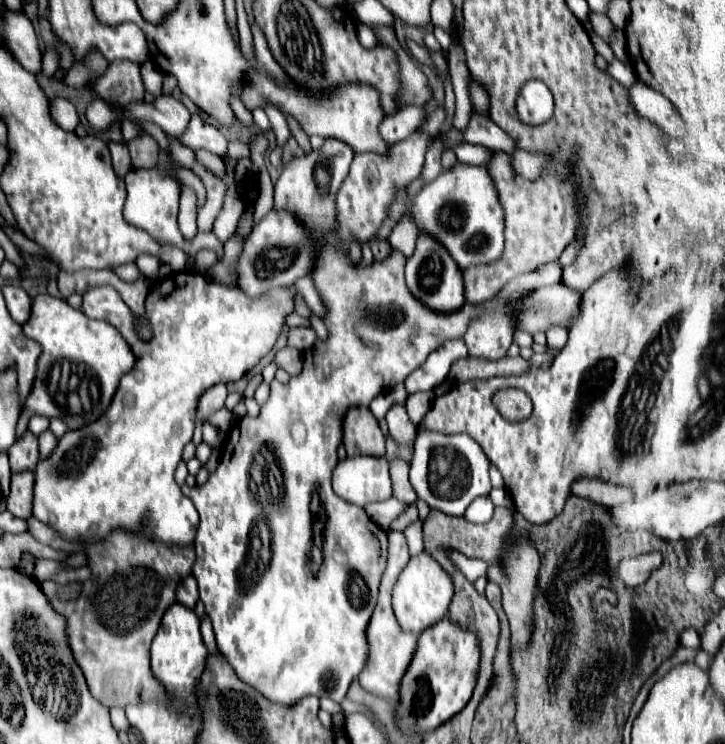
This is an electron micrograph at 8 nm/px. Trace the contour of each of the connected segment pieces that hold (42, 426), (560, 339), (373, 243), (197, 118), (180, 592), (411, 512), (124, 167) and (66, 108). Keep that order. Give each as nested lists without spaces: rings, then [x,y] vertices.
[[[32,415],[30,423],[28,423],[28,429],[34,433],[34,435],[40,435],[42,431],[48,429],[48,417],[42,417],[42,415]]]
[[[550,327],[546,331],[546,337],[548,337],[548,345],[552,349],[562,349],[568,343],[568,331],[562,327]]]
[[[373,237],[369,241],[369,246],[374,258],[378,260],[385,259],[388,256],[388,251],[390,251],[390,243],[387,240],[379,240]]]
[[[192,115],[190,127],[184,131],[180,141],[186,147],[208,149],[216,155],[222,155],[226,151],[226,145],[228,145],[226,137],[214,125],[210,125],[202,115]]]
[[[192,575],[184,577],[178,587],[176,587],[176,599],[186,605],[186,607],[194,607],[196,601],[198,601],[198,585],[196,585],[196,579]]]
[[[410,505],[410,507],[392,523],[392,529],[404,531],[410,523],[416,523],[416,521],[418,521],[418,509],[416,509],[416,505]]]
[[[110,141],[108,147],[110,147],[110,153],[112,153],[112,165],[114,165],[116,175],[124,177],[130,171],[130,167],[132,167],[126,143],[114,143],[114,141]]]
[[[54,99],[52,101],[52,113],[54,113],[56,121],[60,125],[64,125],[66,131],[74,131],[76,129],[78,113],[76,113],[76,107],[70,101],[66,101],[66,99]]]

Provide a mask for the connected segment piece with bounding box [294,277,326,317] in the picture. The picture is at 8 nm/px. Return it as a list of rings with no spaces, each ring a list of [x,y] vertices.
[[[304,277],[304,279],[296,279],[294,287],[296,287],[296,289],[298,289],[298,293],[304,297],[306,305],[310,307],[310,311],[312,311],[312,313],[316,313],[318,317],[322,317],[326,309],[324,309],[324,305],[322,305],[322,301],[320,301],[320,297],[318,297],[318,293],[316,293],[316,289],[314,289],[312,281],[310,281],[308,277]]]

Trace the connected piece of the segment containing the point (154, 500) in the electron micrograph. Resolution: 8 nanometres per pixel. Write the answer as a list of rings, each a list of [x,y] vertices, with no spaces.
[[[190,271],[168,275],[154,285],[146,297],[144,317],[152,327],[152,339],[148,343],[144,343],[134,327],[136,315],[112,287],[92,287],[82,297],[82,311],[88,317],[104,319],[118,327],[136,355],[136,367],[122,377],[108,411],[96,419],[96,423],[80,431],[66,431],[56,449],[46,459],[38,461],[34,471],[32,515],[50,525],[62,539],[74,543],[102,541],[112,531],[122,529],[166,545],[190,547],[196,537],[198,511],[180,491],[174,481],[174,471],[182,459],[184,445],[192,439],[196,401],[208,387],[240,379],[272,349],[284,325],[284,317],[294,309],[292,291],[282,287],[264,299],[250,299],[240,289],[212,283],[208,277],[198,277]]]

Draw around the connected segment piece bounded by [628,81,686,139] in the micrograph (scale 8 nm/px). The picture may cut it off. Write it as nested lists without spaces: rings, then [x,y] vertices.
[[[640,81],[632,85],[628,91],[630,101],[638,111],[638,115],[654,121],[664,129],[664,133],[668,133],[674,139],[686,137],[686,123],[680,119],[680,115],[676,115],[676,109],[672,107],[672,103],[668,103],[668,99],[664,99],[664,95],[652,91],[648,85]]]

